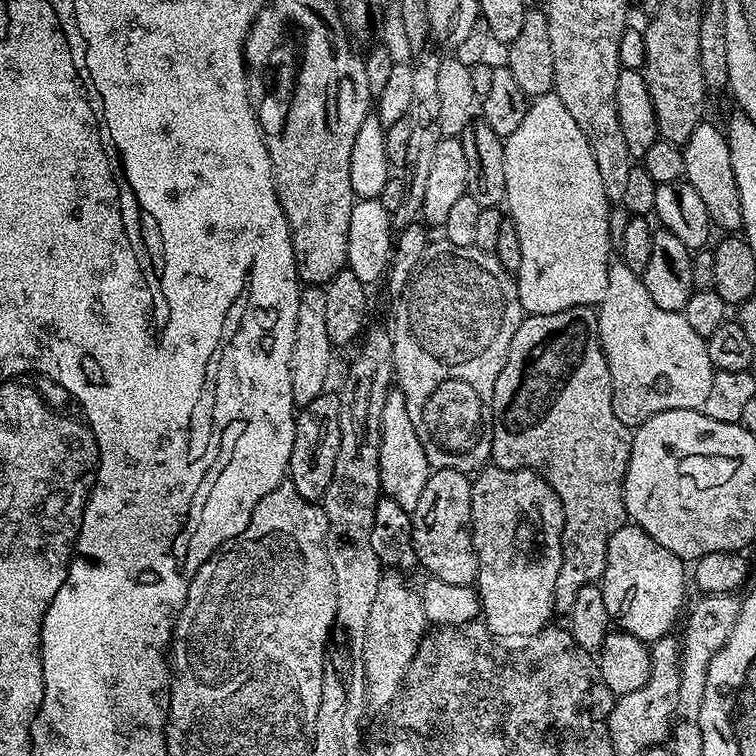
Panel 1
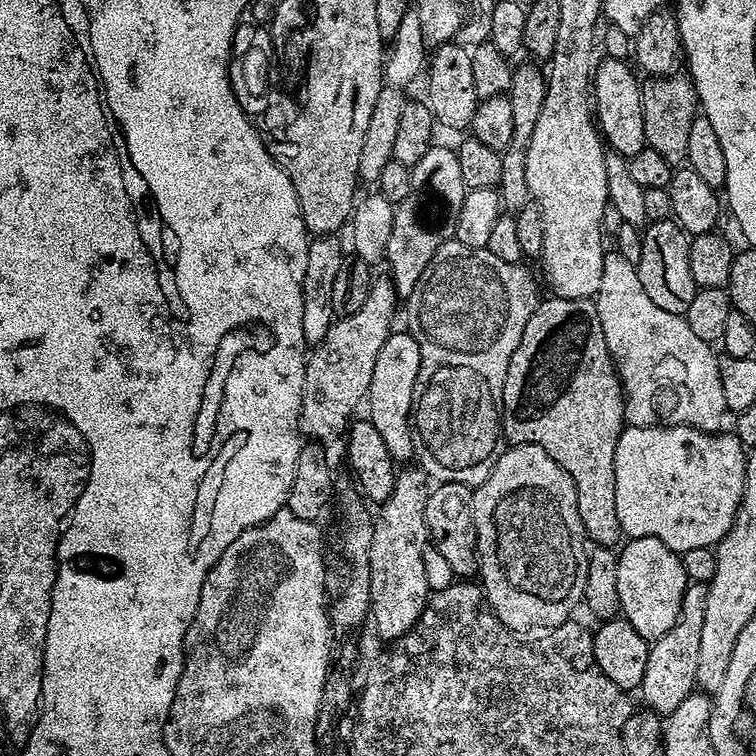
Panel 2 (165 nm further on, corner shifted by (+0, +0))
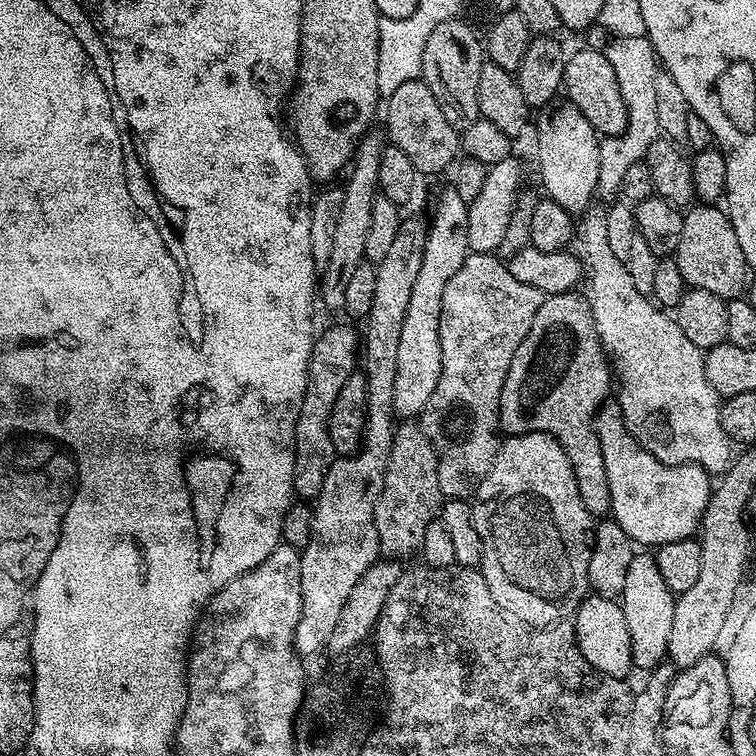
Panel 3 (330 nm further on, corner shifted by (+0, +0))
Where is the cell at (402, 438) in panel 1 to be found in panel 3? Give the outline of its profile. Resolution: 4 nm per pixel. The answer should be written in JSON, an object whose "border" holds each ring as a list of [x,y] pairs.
{"border":[[[444,186],[440,197],[436,200],[436,205],[432,208],[432,220],[427,221],[426,250],[422,254],[422,266],[418,270],[418,279],[415,280],[414,290],[410,294],[410,303],[406,305],[406,318],[402,321],[402,338],[398,338],[398,368],[394,370],[394,392],[392,394],[392,410],[397,417],[412,418],[423,412],[430,394],[434,394],[434,386],[438,386],[438,378],[442,374],[442,346],[440,345],[442,290],[446,282],[454,276],[454,270],[462,266],[464,259],[470,255],[466,238],[467,217],[468,205],[462,202],[462,198],[458,198],[458,190]]]}

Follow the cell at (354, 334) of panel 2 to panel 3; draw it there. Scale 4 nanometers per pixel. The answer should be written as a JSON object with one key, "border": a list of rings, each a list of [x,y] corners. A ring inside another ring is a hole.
{"border":[[[336,324],[312,341],[312,353],[308,363],[308,381],[306,394],[300,403],[296,419],[296,453],[294,454],[294,479],[292,491],[300,498],[314,498],[322,490],[326,470],[338,458],[334,442],[330,442],[330,410],[338,390],[358,368],[358,332],[348,324]],[[308,496],[308,497],[304,497]]]}

